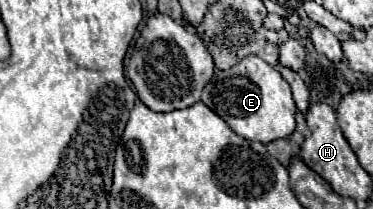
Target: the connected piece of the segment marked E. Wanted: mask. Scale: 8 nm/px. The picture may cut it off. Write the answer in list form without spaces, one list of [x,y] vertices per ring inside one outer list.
[[[247,56],[229,70],[215,70],[213,78],[203,90],[201,100],[215,114],[219,114],[235,134],[239,134],[245,140],[269,144],[277,138],[289,136],[295,130],[297,108],[287,80],[277,68],[269,66],[257,56]]]

